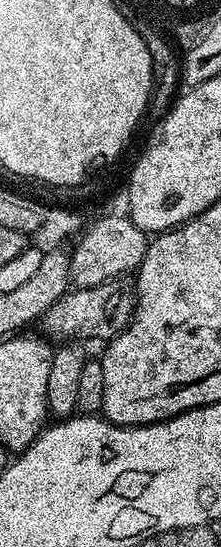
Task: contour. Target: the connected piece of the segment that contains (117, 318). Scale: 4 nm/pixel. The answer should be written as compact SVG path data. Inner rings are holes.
M130 278L109 280L91 288L74 288L47 310L40 321L41 331L54 342L87 342L90 339L109 342L130 325L135 303L136 284Z

